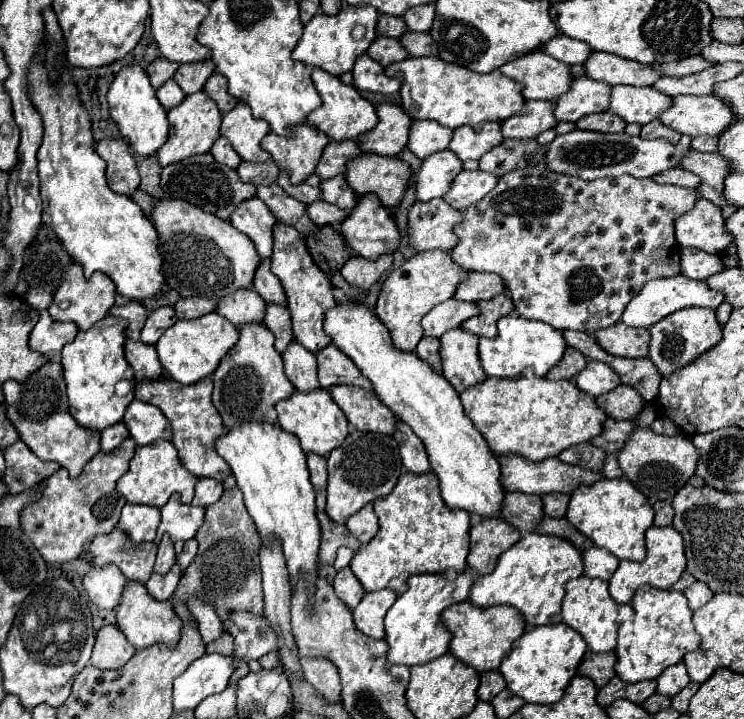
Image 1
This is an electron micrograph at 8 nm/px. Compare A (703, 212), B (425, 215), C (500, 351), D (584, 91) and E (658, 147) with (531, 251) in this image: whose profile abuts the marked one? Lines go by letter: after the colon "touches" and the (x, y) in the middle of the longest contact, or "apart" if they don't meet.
A: touches (679, 216)
B: touches (454, 231)
C: touches (538, 320)
D: apart
E: touches (593, 179)

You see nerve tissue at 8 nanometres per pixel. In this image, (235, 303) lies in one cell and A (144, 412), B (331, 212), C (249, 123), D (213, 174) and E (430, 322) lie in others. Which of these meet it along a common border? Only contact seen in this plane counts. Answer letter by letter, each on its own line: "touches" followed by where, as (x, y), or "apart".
A: apart
B: apart
C: apart
D: apart
E: apart

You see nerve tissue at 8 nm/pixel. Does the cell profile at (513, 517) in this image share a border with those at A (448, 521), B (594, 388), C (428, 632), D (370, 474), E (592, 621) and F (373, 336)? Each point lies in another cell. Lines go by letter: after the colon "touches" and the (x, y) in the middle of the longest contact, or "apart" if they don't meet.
A: apart
B: apart
C: apart
D: apart
E: apart
F: touches (502, 503)

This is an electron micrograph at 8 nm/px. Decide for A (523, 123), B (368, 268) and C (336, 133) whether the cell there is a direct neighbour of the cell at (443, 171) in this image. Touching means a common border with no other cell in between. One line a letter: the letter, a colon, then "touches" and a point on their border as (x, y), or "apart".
A: apart
B: apart
C: apart

